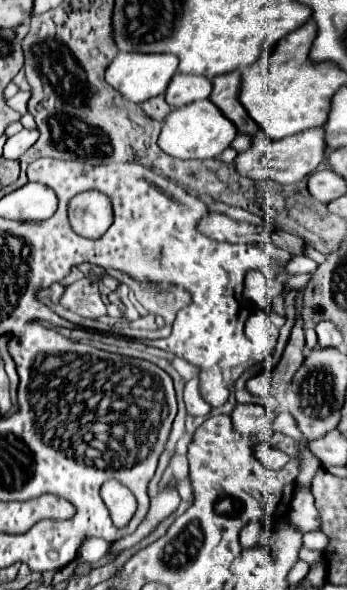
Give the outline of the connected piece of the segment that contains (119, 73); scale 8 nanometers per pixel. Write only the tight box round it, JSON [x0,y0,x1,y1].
[106,52,178,102]

